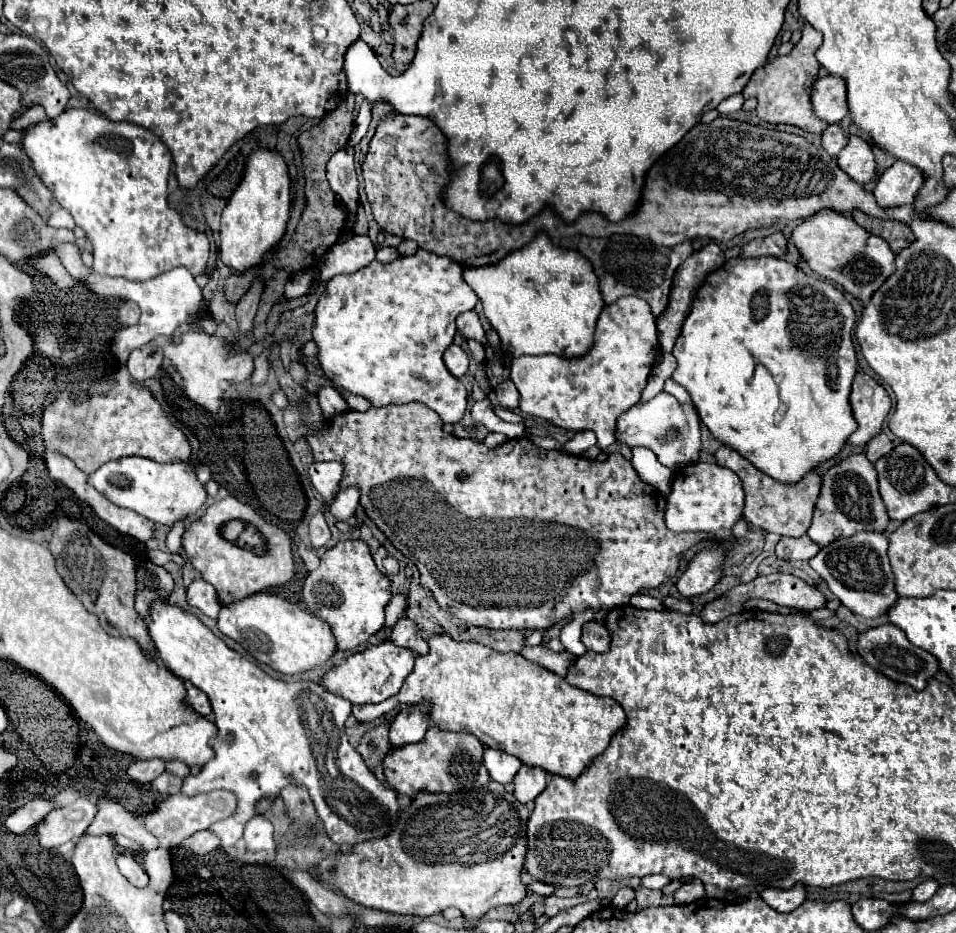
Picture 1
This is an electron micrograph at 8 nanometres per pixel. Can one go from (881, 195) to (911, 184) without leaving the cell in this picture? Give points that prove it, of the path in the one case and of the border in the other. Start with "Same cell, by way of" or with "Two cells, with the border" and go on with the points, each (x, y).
Same cell, by way of (911, 188)

